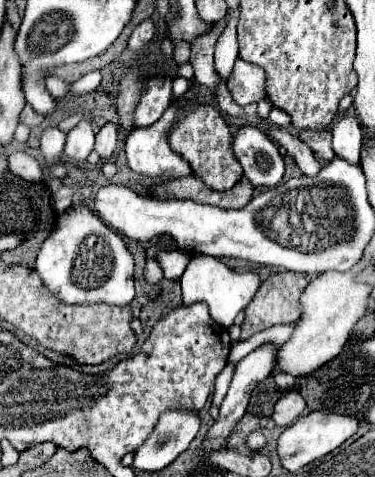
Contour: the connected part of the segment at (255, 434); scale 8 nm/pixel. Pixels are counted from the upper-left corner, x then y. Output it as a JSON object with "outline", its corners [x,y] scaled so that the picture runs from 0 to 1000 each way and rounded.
{"outline":[[[672,904],[672,908],[656,916],[656,933],[661,933],[672,945],[693,945],[693,941],[704,941],[709,929],[715,929],[715,920],[704,916],[699,904]]]}

